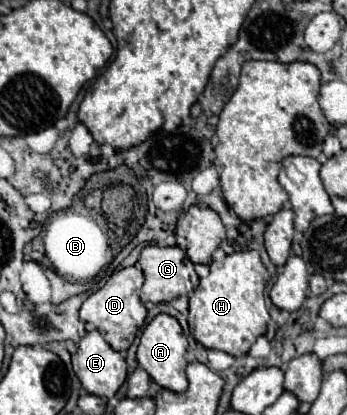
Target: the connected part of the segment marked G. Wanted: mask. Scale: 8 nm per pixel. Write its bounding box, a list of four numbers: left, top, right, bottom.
[138,244,198,302]

